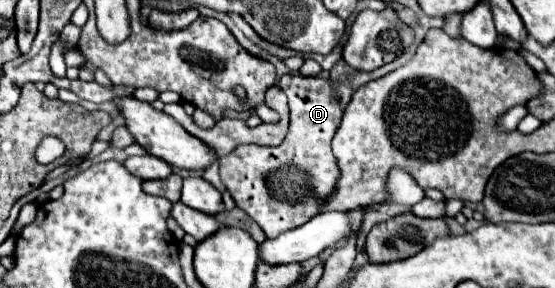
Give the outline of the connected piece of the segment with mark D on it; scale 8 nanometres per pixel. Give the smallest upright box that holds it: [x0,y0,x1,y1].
[219,74,343,238]

